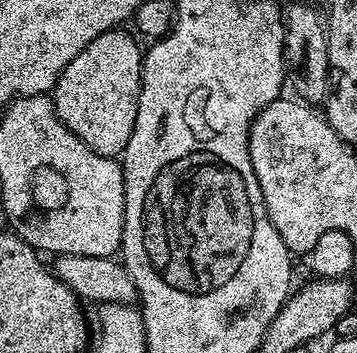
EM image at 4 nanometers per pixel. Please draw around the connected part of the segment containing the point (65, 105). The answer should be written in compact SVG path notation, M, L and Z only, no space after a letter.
M129 29L105 30L58 78L52 91L56 116L92 152L117 159L124 151L136 124L136 112L142 91L143 47Z

